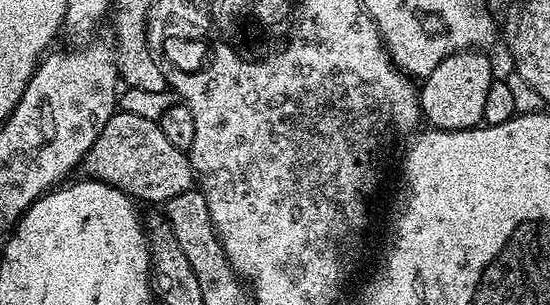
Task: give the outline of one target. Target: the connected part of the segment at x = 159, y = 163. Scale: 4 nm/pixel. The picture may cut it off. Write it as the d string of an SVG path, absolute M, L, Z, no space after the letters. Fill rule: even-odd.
M115 111L108 123L104 123L104 131L82 157L80 169L89 180L108 183L135 202L151 201L154 207L188 191L196 181L189 156L172 147L157 121L121 111Z

